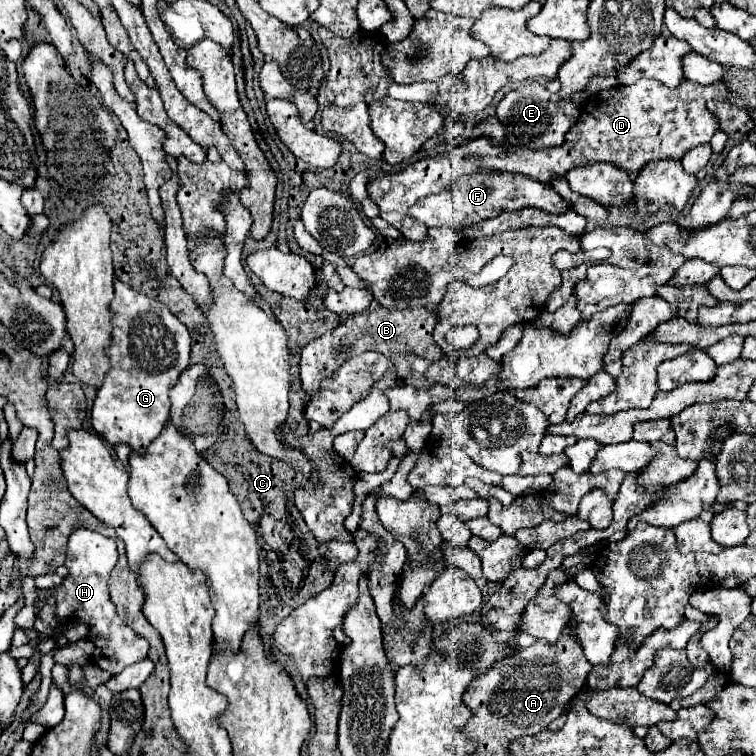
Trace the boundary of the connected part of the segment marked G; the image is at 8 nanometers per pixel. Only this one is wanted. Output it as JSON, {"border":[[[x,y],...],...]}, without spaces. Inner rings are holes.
{"border":[[[115,282],[115,298],[111,302],[111,346],[107,348],[111,358],[111,370],[107,372],[101,388],[97,388],[95,404],[91,410],[93,430],[105,438],[111,446],[129,444],[133,452],[145,454],[145,448],[161,434],[169,420],[171,400],[169,390],[177,384],[181,372],[189,368],[191,356],[191,336],[189,330],[177,320],[177,316],[165,308],[165,304],[137,294],[129,286]]]}

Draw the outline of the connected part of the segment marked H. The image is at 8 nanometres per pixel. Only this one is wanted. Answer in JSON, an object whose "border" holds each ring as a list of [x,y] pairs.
{"border":[[[77,528],[75,532],[71,532],[67,544],[65,566],[69,568],[69,576],[63,580],[61,586],[49,590],[53,592],[53,596],[57,596],[57,616],[65,620],[81,618],[91,626],[89,640],[95,644],[93,662],[99,668],[107,670],[109,674],[117,674],[125,666],[143,660],[149,652],[149,642],[145,642],[145,638],[141,638],[133,628],[129,628],[119,618],[115,606],[109,600],[107,580],[115,562],[117,562],[117,546],[111,538],[105,538],[103,534],[87,528]]]}

